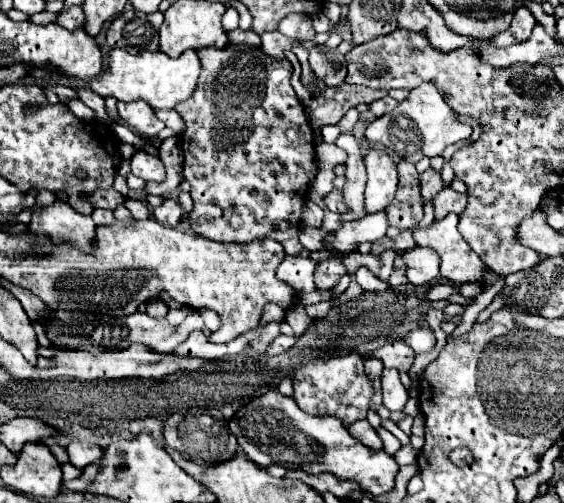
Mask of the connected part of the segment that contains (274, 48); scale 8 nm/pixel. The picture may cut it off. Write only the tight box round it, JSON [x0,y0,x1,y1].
[261,30,291,58]

